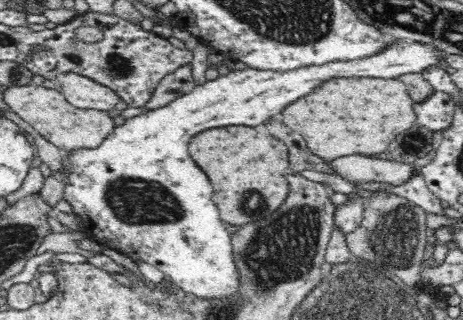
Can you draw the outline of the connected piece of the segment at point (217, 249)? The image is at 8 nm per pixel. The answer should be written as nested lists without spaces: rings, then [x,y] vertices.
[[[396,40],[390,49],[386,49],[382,55],[374,55],[374,57],[366,57],[366,59],[356,59],[356,61],[336,61],[334,63],[326,63],[324,65],[310,65],[310,67],[302,67],[302,69],[294,69],[294,71],[257,71],[256,69],[244,69],[244,71],[232,71],[223,77],[218,77],[214,81],[206,81],[202,85],[196,85],[191,93],[174,99],[169,105],[165,107],[149,110],[147,113],[138,115],[127,119],[124,125],[120,125],[110,133],[108,137],[94,149],[72,149],[72,151],[63,152],[61,159],[62,174],[67,177],[64,187],[63,200],[71,205],[72,213],[80,219],[78,229],[85,235],[100,241],[104,245],[118,249],[121,253],[134,259],[142,259],[150,265],[154,265],[162,271],[165,279],[171,280],[184,292],[191,295],[196,295],[199,298],[207,297],[214,299],[214,297],[223,297],[224,295],[232,295],[238,291],[238,272],[236,272],[236,264],[232,258],[232,242],[230,241],[230,229],[226,229],[226,225],[222,223],[222,219],[218,217],[218,209],[212,201],[212,185],[208,181],[208,177],[202,173],[202,169],[194,167],[194,160],[190,155],[184,155],[184,149],[188,147],[190,140],[206,130],[213,128],[227,127],[227,126],[247,126],[257,127],[264,124],[268,119],[279,117],[281,112],[286,109],[288,105],[294,104],[294,101],[308,95],[314,87],[318,87],[322,81],[328,81],[332,77],[382,77],[382,79],[396,79],[410,73],[422,73],[423,70],[430,68],[431,65],[437,65],[439,59],[445,59],[443,53],[434,45],[428,45],[418,42]]]

